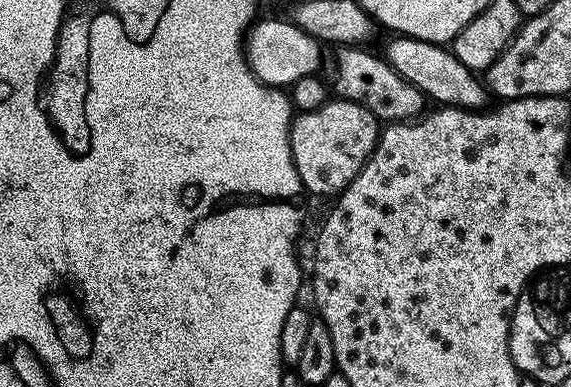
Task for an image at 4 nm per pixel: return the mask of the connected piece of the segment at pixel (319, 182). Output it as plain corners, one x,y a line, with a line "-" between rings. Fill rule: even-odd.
328,98
321,109
300,111
291,121
291,152
303,191
311,195
342,195
361,173
375,150
381,121
369,109
348,99

